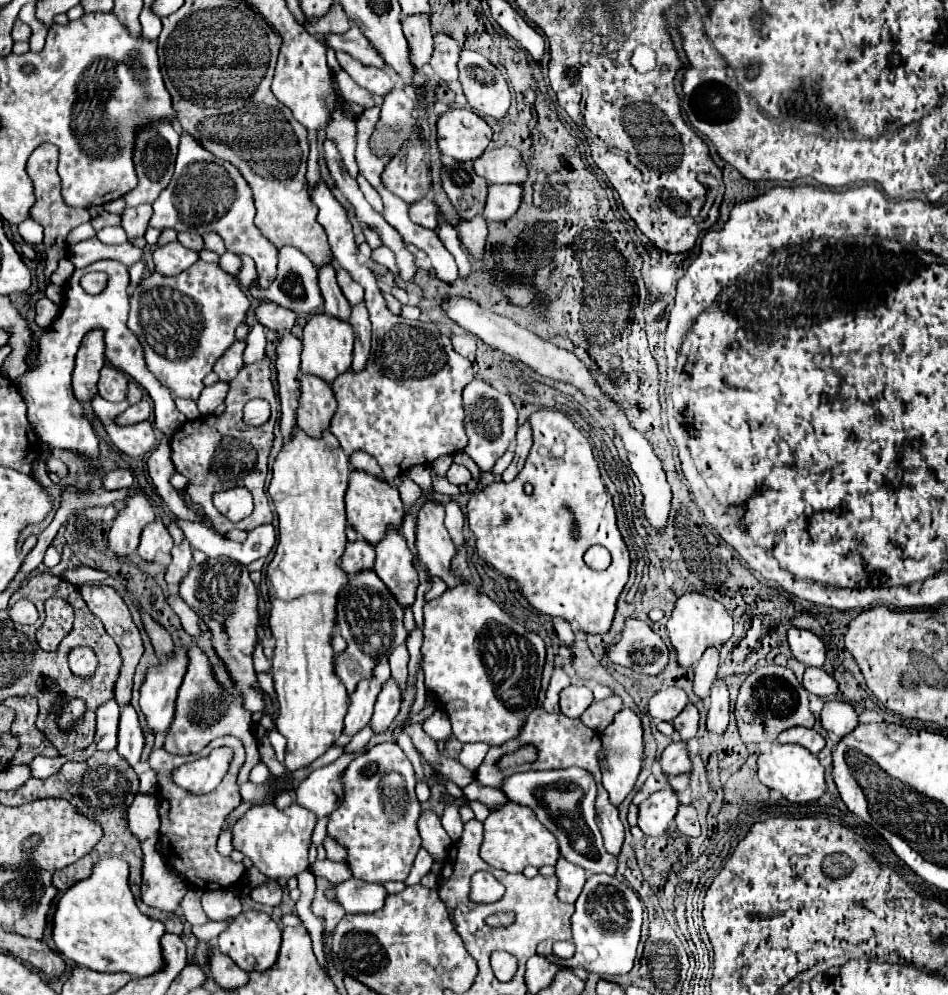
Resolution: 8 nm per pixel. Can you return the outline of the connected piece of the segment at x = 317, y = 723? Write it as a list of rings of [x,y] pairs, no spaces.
[[[298,430],[298,438],[294,438],[294,442],[290,442],[290,446],[284,444],[282,452],[278,454],[278,458],[274,462],[272,482],[270,482],[270,488],[268,488],[268,492],[272,496],[272,502],[276,506],[278,518],[280,518],[280,540],[278,540],[278,548],[276,548],[276,554],[274,554],[272,562],[266,568],[266,584],[268,584],[270,602],[272,602],[268,624],[270,624],[270,630],[272,630],[272,636],[276,638],[276,648],[274,648],[274,658],[272,658],[272,676],[274,676],[274,690],[276,690],[276,696],[278,696],[278,716],[276,716],[274,724],[276,724],[278,732],[286,738],[286,760],[284,760],[284,766],[290,772],[310,766],[316,758],[320,758],[338,740],[338,736],[344,730],[344,716],[346,716],[348,706],[350,706],[348,692],[346,692],[344,684],[340,682],[340,678],[334,672],[334,650],[332,650],[332,644],[330,644],[332,634],[334,634],[334,626],[336,626],[336,602],[338,602],[338,594],[348,584],[348,574],[340,568],[340,560],[342,560],[342,554],[344,554],[346,542],[348,542],[346,540],[346,532],[344,532],[346,530],[344,494],[346,494],[346,488],[348,488],[348,478],[350,478],[348,456],[342,454],[342,446],[338,446],[338,440],[334,438],[334,434],[326,434],[326,438],[322,438],[322,442],[314,442],[314,438],[306,438],[306,434],[302,434]]]

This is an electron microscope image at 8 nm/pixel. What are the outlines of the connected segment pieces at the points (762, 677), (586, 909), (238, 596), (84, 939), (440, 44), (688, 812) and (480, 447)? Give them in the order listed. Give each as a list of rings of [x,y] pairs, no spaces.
[[[764,666],[752,672],[740,688],[734,714],[744,744],[758,744],[764,740],[774,742],[778,734],[788,728],[814,726],[814,714],[808,708],[808,692],[796,680],[792,670],[782,666]]]
[[[588,874],[582,894],[576,900],[576,912],[572,916],[572,934],[576,944],[576,954],[572,956],[574,968],[584,966],[588,972],[598,974],[628,974],[634,966],[636,948],[640,942],[640,926],[642,926],[642,902],[638,900],[636,892],[630,890],[626,884],[618,882],[614,876],[608,874]]]
[[[208,558],[204,564],[192,564],[186,578],[182,578],[180,582],[180,596],[208,624],[212,632],[212,646],[222,662],[228,666],[230,676],[236,680],[238,694],[246,698],[246,708],[250,708],[250,712],[262,710],[262,696],[250,688],[256,682],[252,650],[256,646],[256,630],[260,618],[256,610],[258,588],[250,580],[246,566],[230,558]]]
[[[122,858],[98,860],[90,878],[70,886],[58,900],[54,914],[56,950],[94,972],[126,972],[132,978],[146,978],[164,968],[160,938],[164,924],[144,916],[128,886],[128,864]]]
[[[434,34],[434,54],[430,66],[446,84],[458,80],[458,56],[460,48],[450,36]]]
[[[692,804],[680,806],[680,808],[678,808],[678,814],[676,814],[676,818],[674,818],[674,822],[676,822],[676,828],[678,828],[682,834],[692,836],[692,838],[700,836],[698,816],[696,816],[696,808],[694,808]]]
[[[480,380],[470,382],[470,386],[466,386],[464,410],[466,410],[466,430],[468,430],[468,446],[464,448],[464,452],[476,462],[476,466],[482,472],[488,472],[514,440],[518,412],[506,392],[500,392],[494,386],[484,384]]]

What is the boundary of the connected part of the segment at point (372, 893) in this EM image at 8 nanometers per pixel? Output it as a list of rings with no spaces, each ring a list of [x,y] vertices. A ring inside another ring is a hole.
[[[350,878],[330,884],[330,888],[326,890],[326,898],[336,900],[346,912],[372,912],[382,908],[382,902],[386,900],[386,890],[380,884]]]

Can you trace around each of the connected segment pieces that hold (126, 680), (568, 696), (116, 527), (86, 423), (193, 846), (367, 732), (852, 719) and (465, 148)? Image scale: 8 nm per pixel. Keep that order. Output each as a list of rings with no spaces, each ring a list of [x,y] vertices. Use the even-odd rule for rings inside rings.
[[[84,584],[84,586],[80,586],[80,594],[82,594],[82,598],[86,600],[90,612],[102,620],[106,632],[114,638],[114,642],[116,642],[118,648],[120,648],[120,656],[122,656],[124,664],[122,664],[122,672],[120,672],[120,678],[118,678],[118,682],[116,682],[114,694],[116,694],[116,702],[118,702],[118,706],[128,706],[128,704],[130,704],[130,698],[132,698],[132,678],[134,678],[134,668],[138,666],[138,660],[140,660],[140,656],[142,656],[142,652],[144,652],[140,632],[138,632],[136,624],[132,622],[130,610],[128,610],[128,606],[124,604],[122,596],[120,596],[112,586],[104,586],[104,584],[100,584],[100,586]]]
[[[570,684],[560,692],[560,712],[570,718],[580,718],[580,714],[592,704],[592,690],[586,686]]]
[[[128,494],[124,498],[124,510],[118,512],[108,532],[108,548],[120,556],[136,552],[142,528],[154,522],[154,518],[154,508],[144,494]]]
[[[100,260],[90,264],[84,270],[74,270],[70,280],[64,284],[64,298],[62,298],[62,310],[58,318],[52,322],[50,330],[44,330],[44,334],[36,342],[36,364],[30,366],[20,378],[16,378],[16,388],[22,394],[26,406],[28,406],[28,420],[40,440],[44,440],[50,446],[56,448],[70,448],[78,450],[86,456],[98,456],[98,438],[92,430],[90,420],[84,414],[84,408],[72,394],[72,370],[74,370],[74,356],[82,344],[82,338],[90,332],[100,328],[104,332],[106,342],[106,360],[112,366],[118,366],[118,370],[130,374],[152,398],[154,402],[154,426],[166,434],[172,436],[182,428],[182,422],[186,422],[186,416],[178,412],[174,398],[166,386],[162,386],[154,374],[146,368],[142,344],[134,336],[134,332],[126,326],[130,304],[128,304],[128,268],[122,262],[116,260]],[[102,270],[110,276],[110,282],[106,290],[100,296],[90,296],[80,290],[80,278],[88,272]]]
[[[224,736],[224,738],[210,742],[198,756],[174,756],[174,754],[166,752],[164,748],[154,748],[150,754],[150,766],[154,770],[158,770],[158,774],[160,774],[160,844],[162,844],[162,854],[164,854],[166,862],[188,880],[190,886],[196,886],[202,890],[232,888],[246,874],[244,864],[232,862],[232,858],[222,856],[216,850],[216,840],[218,840],[224,820],[242,802],[242,796],[238,792],[238,782],[236,782],[242,762],[244,762],[244,746],[234,736]],[[220,746],[230,748],[234,752],[234,756],[232,756],[228,772],[224,774],[222,782],[216,786],[214,792],[192,794],[192,792],[182,790],[170,782],[168,774],[172,768],[178,768],[180,764],[190,762],[194,758],[208,756],[214,748],[220,748]]]
[[[368,724],[366,728],[362,728],[354,738],[352,738],[352,742],[346,746],[346,752],[356,752],[356,750],[362,750],[366,744],[368,744],[368,740],[372,738],[372,726]]]
[[[828,700],[822,710],[822,726],[826,732],[836,734],[838,738],[846,736],[858,726],[858,714],[852,704],[842,700]]]
[[[448,110],[436,122],[438,150],[454,160],[474,160],[490,140],[492,128],[472,110]]]

